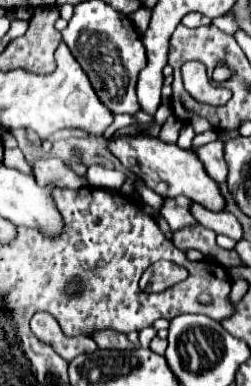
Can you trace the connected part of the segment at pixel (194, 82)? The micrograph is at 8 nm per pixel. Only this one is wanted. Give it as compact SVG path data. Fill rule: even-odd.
M187 62L187 73L182 73L182 79L185 89L198 102L222 106L224 102L228 102L228 98L232 98L230 90L209 82L206 66L200 62Z

